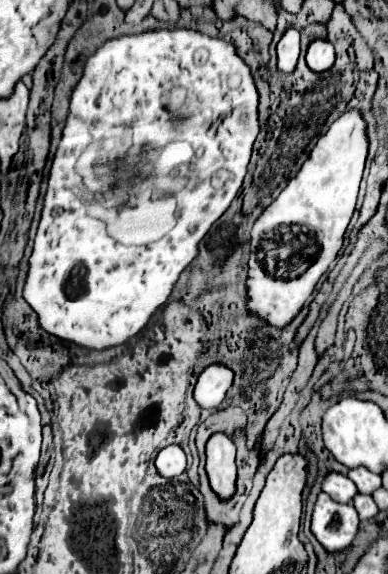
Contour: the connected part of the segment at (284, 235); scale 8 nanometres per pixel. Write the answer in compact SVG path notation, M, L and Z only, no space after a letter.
M349 109L319 137L299 173L257 219L251 231L247 279L251 313L277 327L285 327L299 313L343 245L345 229L355 211L367 153L367 121L359 109Z

